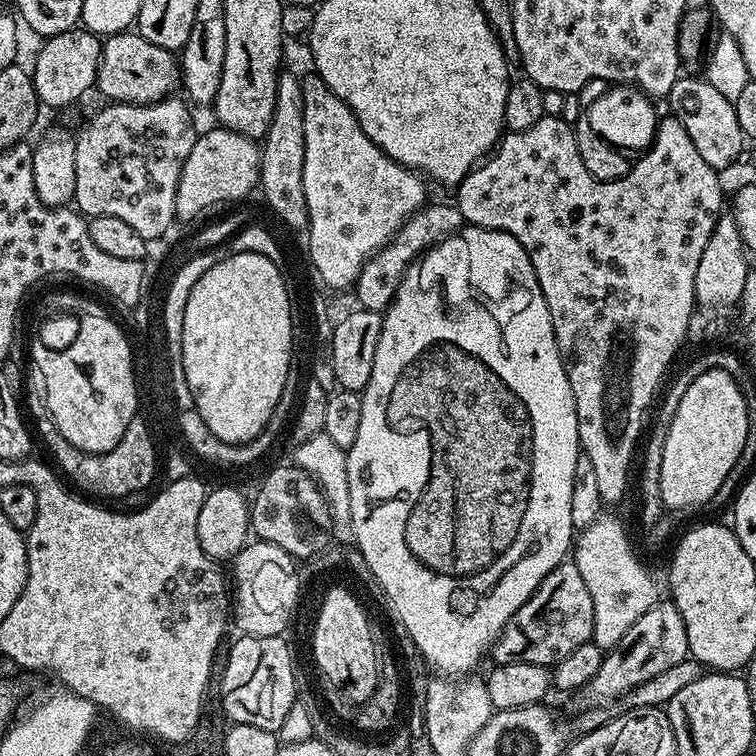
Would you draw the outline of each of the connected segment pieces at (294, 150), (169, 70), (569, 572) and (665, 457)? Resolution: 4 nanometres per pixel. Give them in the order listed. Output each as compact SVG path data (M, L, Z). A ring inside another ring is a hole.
M281 71L274 98L274 118L262 141L260 150L259 191L280 220L292 228L303 229L308 222L306 190L302 190L302 166L306 162L306 122L302 106L302 80L298 75Z
M136 30L119 32L103 41L94 88L97 93L100 91L105 96L105 101L152 104L155 100L173 95L181 84L180 61L173 49L146 42L146 38L142 38Z
M565 562L550 570L538 590L534 590L532 597L513 614L493 644L490 656L496 664L530 662L555 666L566 654L589 643L593 630L594 602L590 599L590 590L586 590L586 582L582 582L575 562Z
M721 368L706 370L686 386L662 450L660 497L665 509L683 510L691 504L712 504L722 482L737 471L749 423L748 404L730 373Z

